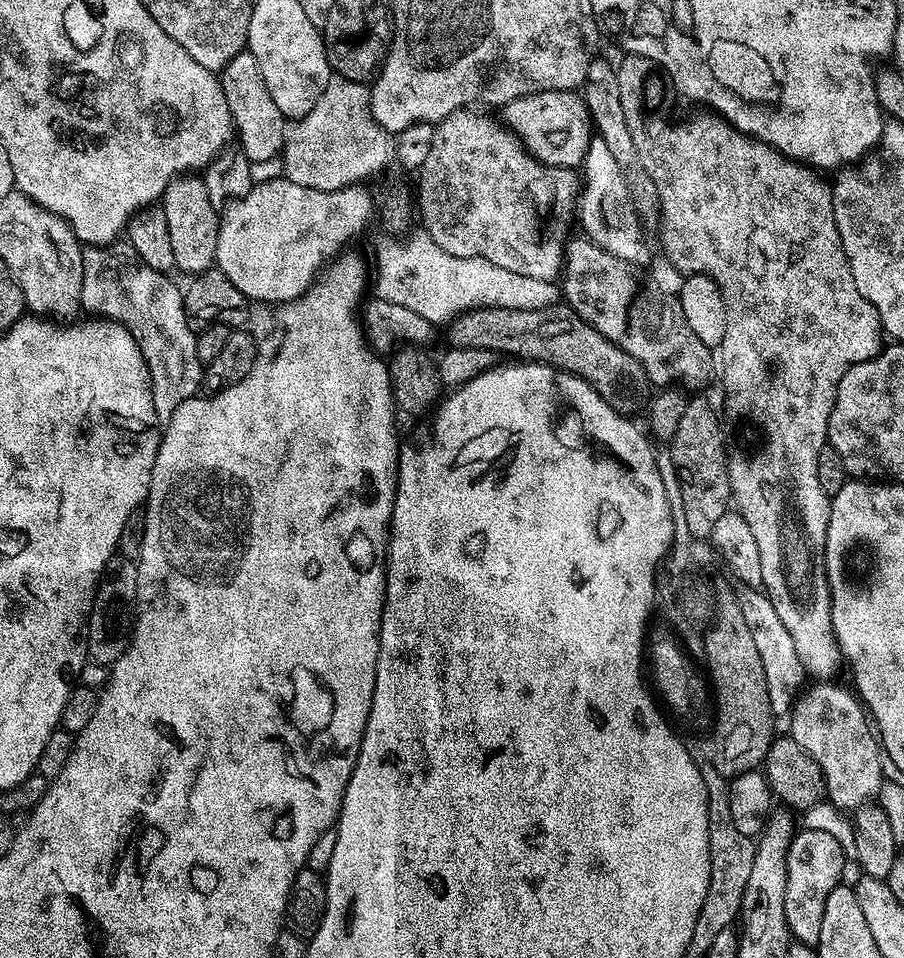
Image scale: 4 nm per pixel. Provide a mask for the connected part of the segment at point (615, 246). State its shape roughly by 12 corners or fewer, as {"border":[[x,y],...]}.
{"border":[[596,138],[582,170],[595,244],[629,266],[644,252],[621,164]]}

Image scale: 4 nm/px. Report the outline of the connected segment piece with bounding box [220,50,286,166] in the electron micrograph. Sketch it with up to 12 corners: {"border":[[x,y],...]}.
{"border":[[242,51],[220,84],[253,165],[284,150],[282,110]]}

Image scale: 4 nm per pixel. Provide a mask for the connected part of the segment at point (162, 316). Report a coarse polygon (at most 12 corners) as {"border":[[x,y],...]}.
{"border":[[155,269],[140,347],[156,412],[197,397],[206,370],[183,291]]}

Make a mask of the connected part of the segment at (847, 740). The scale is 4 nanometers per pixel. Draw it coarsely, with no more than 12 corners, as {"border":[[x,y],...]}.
{"border":[[832,682],[793,703],[790,739],[827,799],[880,791],[882,748],[863,703]]}

